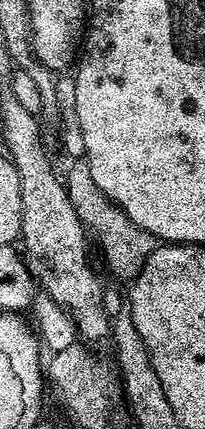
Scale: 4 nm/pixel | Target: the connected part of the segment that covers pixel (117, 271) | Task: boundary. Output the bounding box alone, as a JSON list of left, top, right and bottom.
[65,160,159,282]

